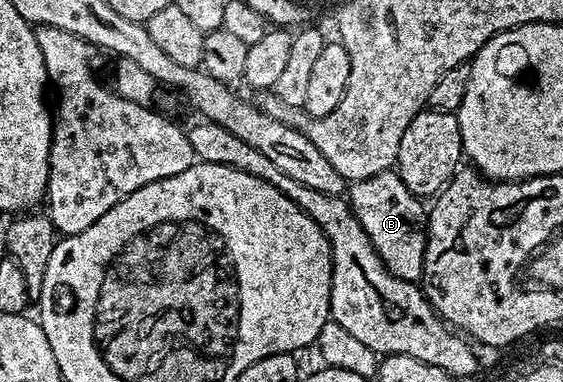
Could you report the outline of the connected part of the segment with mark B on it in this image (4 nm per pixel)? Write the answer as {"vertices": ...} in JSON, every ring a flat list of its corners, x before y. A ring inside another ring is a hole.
{"vertices":[[394,169,351,182,349,201,352,212,357,216,361,228,365,228,387,271,403,282,418,283,423,278,423,257,427,247,428,215,424,203,409,192,409,188,405,188]]}

